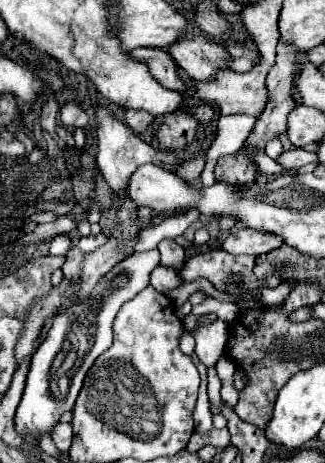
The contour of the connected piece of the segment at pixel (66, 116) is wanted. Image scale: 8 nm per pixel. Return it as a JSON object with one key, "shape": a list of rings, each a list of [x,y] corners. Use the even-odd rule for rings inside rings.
{"shape":[[[65,101],[61,105],[59,117],[65,127],[83,127],[87,123],[87,113],[79,105],[75,105],[73,101]]]}

